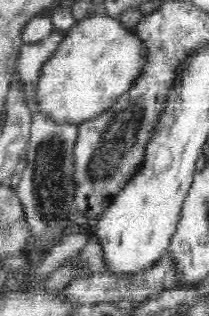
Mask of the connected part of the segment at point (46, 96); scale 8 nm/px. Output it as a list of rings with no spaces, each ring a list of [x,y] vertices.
[[[94,16],[79,21],[74,28],[69,29],[54,55],[44,64],[42,77],[38,79],[38,90],[35,95],[37,98],[33,110],[42,110],[56,122],[78,122],[78,125],[84,123],[104,113],[124,98],[124,94],[130,91],[143,75],[148,56],[147,41],[140,39],[132,27],[124,27],[119,19],[111,16]]]

